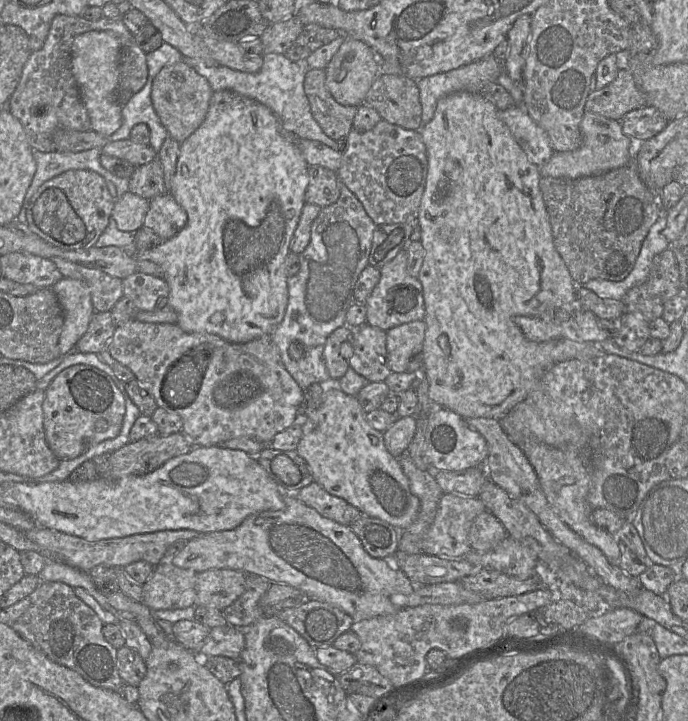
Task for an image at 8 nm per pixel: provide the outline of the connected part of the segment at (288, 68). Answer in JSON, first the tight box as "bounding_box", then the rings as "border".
{"bounding_box":[183,54,338,150],"border":[[[263,54],[263,65],[256,73],[247,73],[223,65],[208,66],[199,58],[183,57],[183,62],[205,77],[213,91],[230,90],[267,106],[279,119],[282,127],[301,139],[317,140],[338,150],[336,141],[329,138],[314,119],[308,97],[304,91],[304,79],[310,68],[307,63],[292,61],[285,54]]]}

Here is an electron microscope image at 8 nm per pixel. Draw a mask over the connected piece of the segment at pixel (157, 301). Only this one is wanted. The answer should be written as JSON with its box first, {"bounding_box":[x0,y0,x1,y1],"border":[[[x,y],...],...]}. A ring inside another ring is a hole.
{"bounding_box":[122,272,169,311],"border":[[[135,272],[122,280],[123,295],[132,301],[136,310],[155,311],[167,305],[169,285],[164,278],[158,278],[142,272]]]}

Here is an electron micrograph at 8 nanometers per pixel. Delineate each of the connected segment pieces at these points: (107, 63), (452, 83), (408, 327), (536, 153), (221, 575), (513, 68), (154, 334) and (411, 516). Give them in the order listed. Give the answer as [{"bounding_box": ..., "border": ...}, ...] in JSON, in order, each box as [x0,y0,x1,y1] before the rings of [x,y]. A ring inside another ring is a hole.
[{"bounding_box":[71,31,122,137],"border":[[[88,31],[76,36],[71,48],[71,68],[91,129],[110,137],[122,124],[122,107],[115,99],[119,81],[120,42],[109,31]]]},{"bounding_box":[418,54,503,126],"border":[[[490,54],[457,69],[418,80],[422,126],[431,121],[441,98],[459,91],[482,93],[484,86],[496,82],[502,71],[503,63]]]},{"bounding_box":[386,320,425,372],"border":[[[418,320],[386,331],[387,358],[392,372],[406,372],[411,358],[421,352],[425,327],[425,322]]]},{"bounding_box":[499,105,554,167],"border":[[[522,105],[499,110],[499,117],[526,153],[528,159],[540,167],[554,154],[548,134],[527,113]]]},{"bounding_box":[196,569,247,610],"border":[[[209,569],[196,574],[196,605],[224,610],[246,589],[247,574],[232,569]]]},{"bounding_box":[504,15,531,85],"border":[[[522,15],[516,19],[507,34],[508,50],[504,61],[504,70],[517,83],[522,85],[523,71],[530,44],[531,15]]]},{"bounding_box":[106,318,303,447],"border":[[[131,318],[123,325],[115,328],[114,334],[106,349],[116,361],[128,367],[134,373],[136,380],[152,395],[158,407],[175,412],[182,418],[181,432],[191,442],[193,447],[222,446],[225,441],[239,437],[249,437],[265,445],[269,445],[277,433],[285,430],[294,423],[298,415],[298,408],[303,399],[303,390],[285,369],[278,347],[274,343],[271,335],[264,335],[245,343],[232,343],[215,334],[185,332],[177,323],[148,323]]]},{"bounding_box":[296,381,420,530],"border":[[[332,381],[325,394],[322,405],[307,416],[302,426],[302,437],[296,452],[306,461],[314,482],[329,494],[342,498],[363,515],[381,519],[393,527],[404,530],[416,519],[420,504],[418,498],[410,491],[409,480],[404,474],[397,458],[393,457],[384,445],[383,433],[374,429],[366,420],[355,396],[344,393],[338,381]]]}]

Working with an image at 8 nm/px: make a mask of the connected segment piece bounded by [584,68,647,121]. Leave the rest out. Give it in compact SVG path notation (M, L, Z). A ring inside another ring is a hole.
M619 69L616 78L601 89L593 89L585 103L585 111L621 121L631 110L647 105L629 69Z

